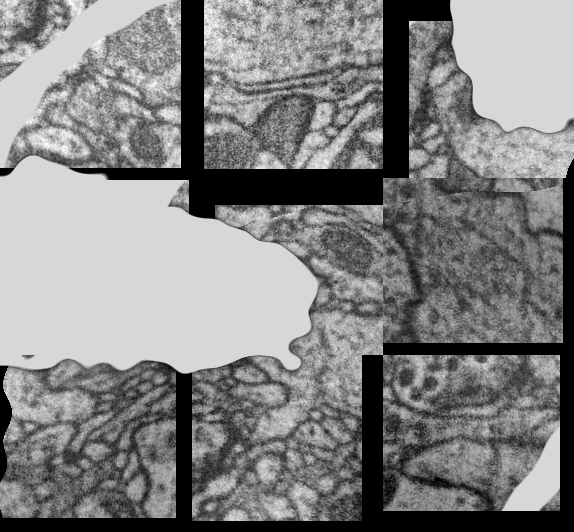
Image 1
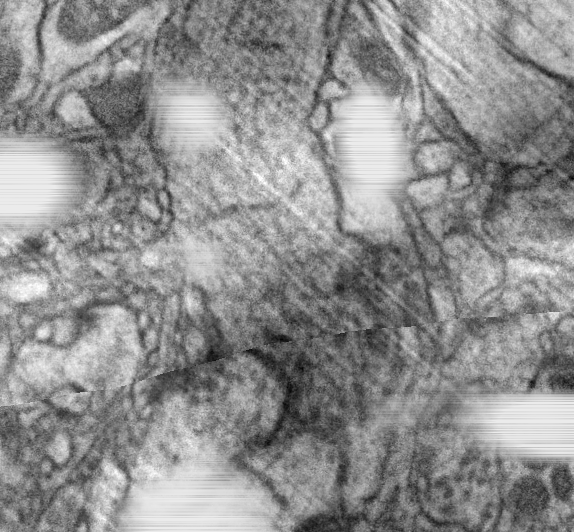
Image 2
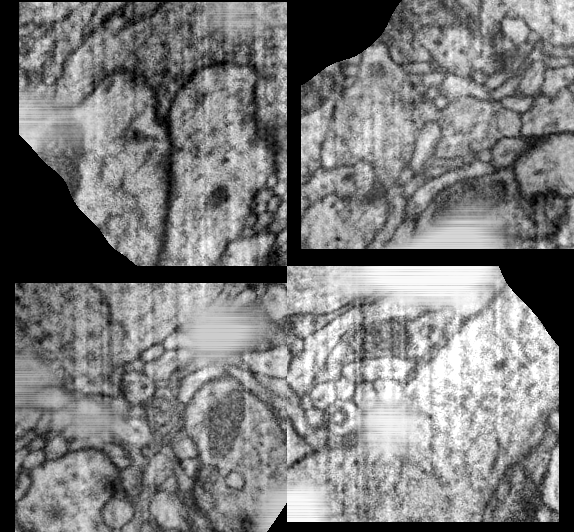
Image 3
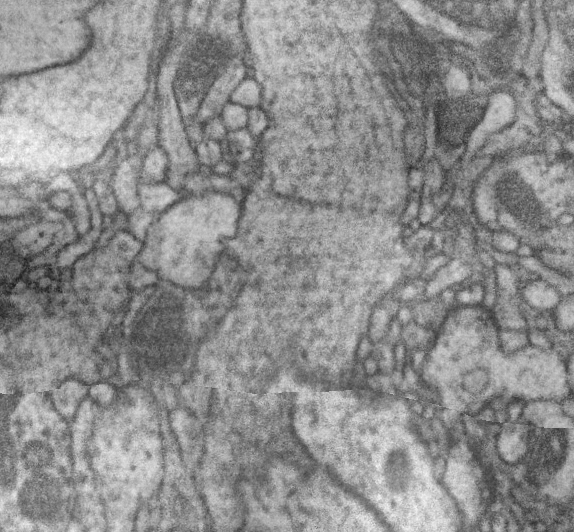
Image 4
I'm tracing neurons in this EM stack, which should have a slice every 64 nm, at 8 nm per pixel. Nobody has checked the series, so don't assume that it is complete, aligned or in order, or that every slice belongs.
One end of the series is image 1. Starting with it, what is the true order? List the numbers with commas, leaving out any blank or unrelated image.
1, 2, 3, 4

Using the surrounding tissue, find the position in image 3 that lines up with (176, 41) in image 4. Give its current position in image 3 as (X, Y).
(383, 304)

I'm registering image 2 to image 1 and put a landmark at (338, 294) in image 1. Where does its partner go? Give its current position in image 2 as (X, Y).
(335, 71)

